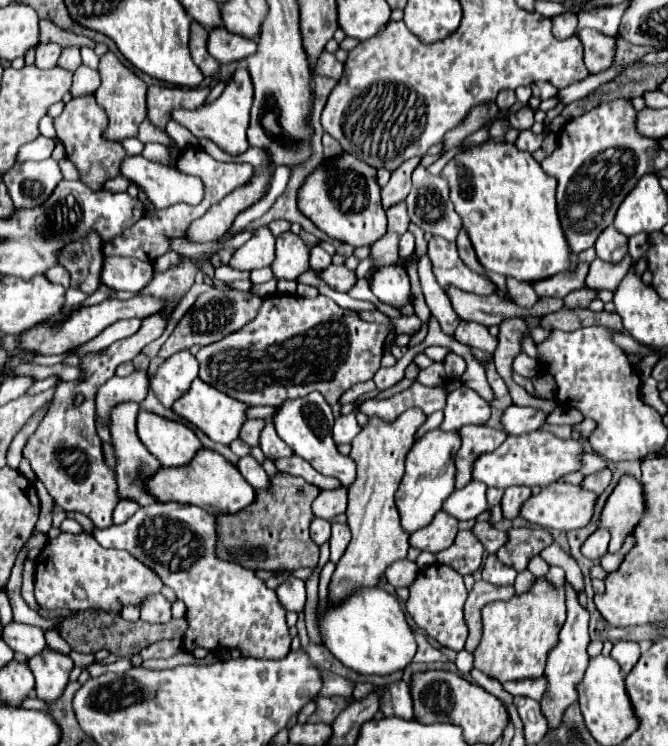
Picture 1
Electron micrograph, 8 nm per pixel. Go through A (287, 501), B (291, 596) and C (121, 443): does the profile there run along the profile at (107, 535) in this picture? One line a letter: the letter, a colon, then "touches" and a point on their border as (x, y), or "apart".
A: touches (220, 555)
B: touches (278, 600)
C: touches (149, 504)

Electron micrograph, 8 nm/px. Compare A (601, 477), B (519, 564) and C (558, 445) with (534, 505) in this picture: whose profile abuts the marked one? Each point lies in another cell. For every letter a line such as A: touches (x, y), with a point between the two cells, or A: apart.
A: touches (588, 489)
B: touches (542, 527)
C: touches (551, 483)

